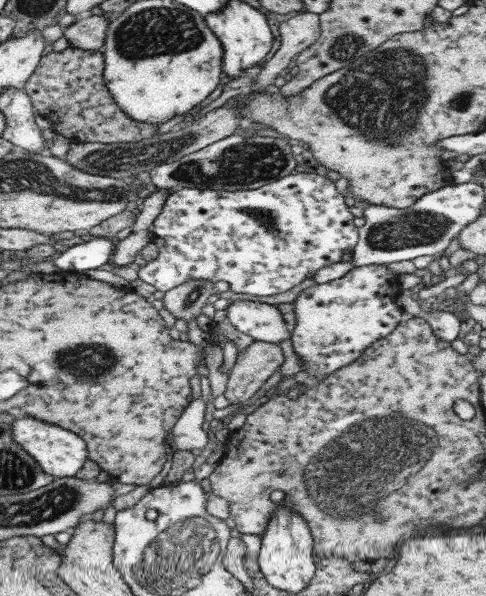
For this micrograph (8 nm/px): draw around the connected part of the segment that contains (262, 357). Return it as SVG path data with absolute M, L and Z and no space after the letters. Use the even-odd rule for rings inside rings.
M255 340L245 351L238 351L227 373L224 397L229 403L251 399L261 384L283 363L281 347Z

